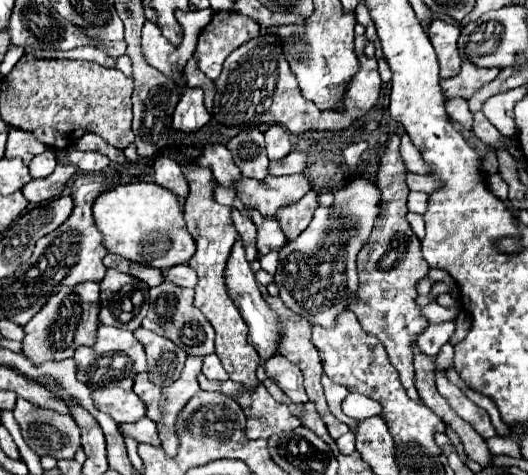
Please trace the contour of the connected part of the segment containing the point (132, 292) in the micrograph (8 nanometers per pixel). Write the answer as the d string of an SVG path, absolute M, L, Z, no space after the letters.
M108 269L106 277L100 281L102 309L98 313L98 321L102 325L136 331L146 317L146 291L148 287L140 279Z

